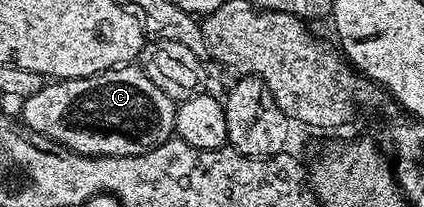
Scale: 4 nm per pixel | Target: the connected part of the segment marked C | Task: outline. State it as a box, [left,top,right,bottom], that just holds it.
[21,63,176,157]

